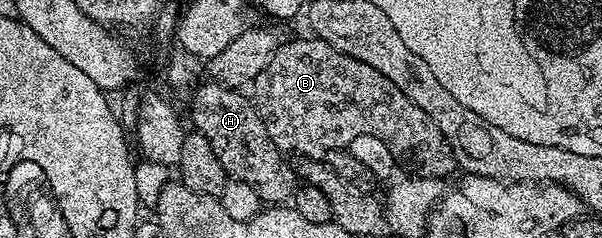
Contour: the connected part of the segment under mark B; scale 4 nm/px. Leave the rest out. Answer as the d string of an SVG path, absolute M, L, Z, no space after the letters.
M308 36L297 38L294 42L282 41L271 56L267 68L259 72L257 81L252 87L251 101L257 107L257 115L263 120L271 140L283 152L294 150L294 155L303 158L324 159L330 150L343 150L349 147L355 136L379 136L387 148L391 148L391 156L396 158L402 167L410 166L414 175L422 178L448 179L452 170L458 169L451 144L435 128L435 120L419 108L383 72L375 72L371 64L363 64L363 60L355 60L327 44L322 38Z

